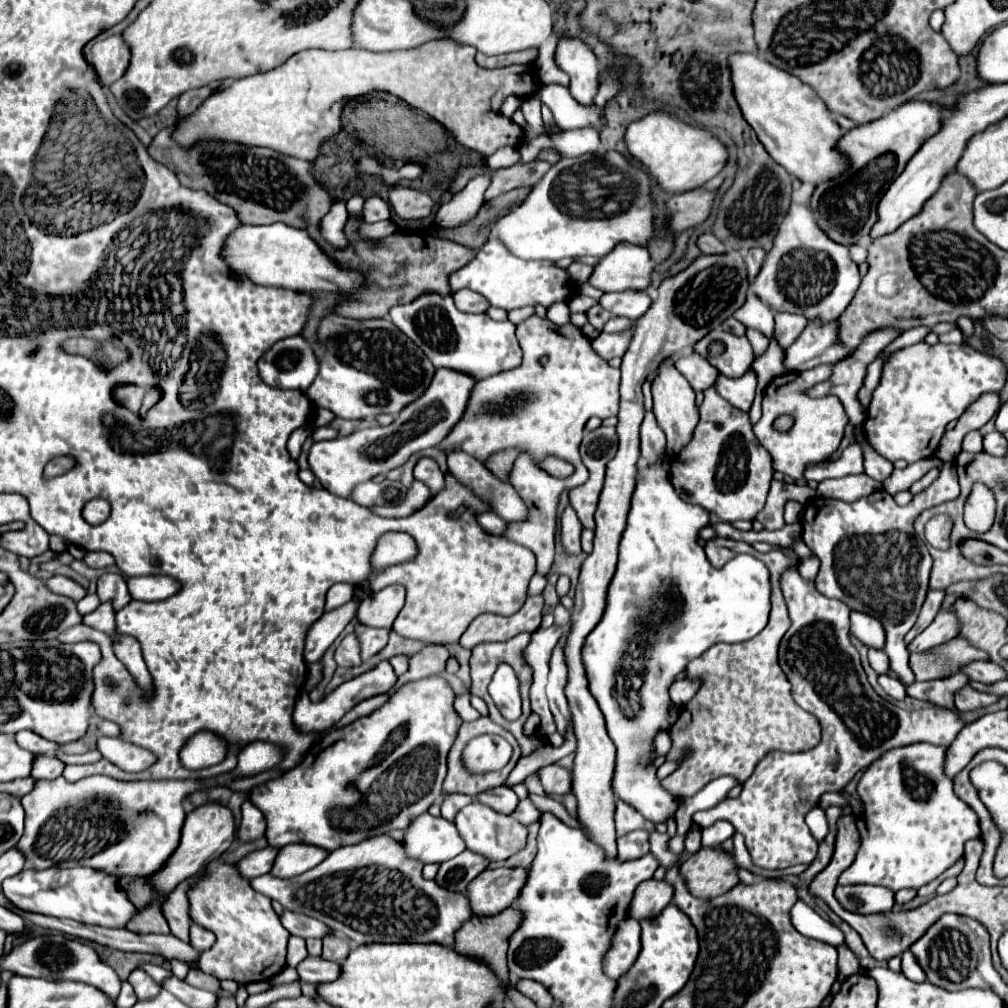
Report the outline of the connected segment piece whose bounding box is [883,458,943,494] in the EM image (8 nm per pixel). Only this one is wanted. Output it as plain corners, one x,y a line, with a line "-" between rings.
929,458
929,460
921,460
921,462
915,462
915,464
909,464
907,468
903,468
903,470
895,470
885,482
883,482
883,486
885,486
885,490
889,492
889,494
895,494
895,492
899,492
899,490
909,490
909,486
913,484
913,482
917,482
929,468
941,468
943,466
943,462
941,460
937,460
937,458

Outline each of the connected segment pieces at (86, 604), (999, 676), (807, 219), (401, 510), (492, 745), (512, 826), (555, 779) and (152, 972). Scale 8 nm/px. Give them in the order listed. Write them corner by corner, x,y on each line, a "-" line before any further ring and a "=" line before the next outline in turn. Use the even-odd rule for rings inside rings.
87,594
87,596
85,596
83,600
79,600
77,604
79,604
79,612
81,612
81,614
89,614
89,612
93,612
101,602
99,602
97,594
=
973,660
973,662
969,662
969,664
961,666
961,672
967,674
971,680
987,682
987,684
1007,678
1005,672
999,666
995,666
993,662
985,662
985,660
=
791,202
779,232
773,238
773,248
769,250
761,272
751,282
749,290
767,302
773,312
793,312
805,316
807,320
819,318
827,322
841,316
857,292
859,282
859,268
851,260
849,250
835,244
819,230
807,206
=
417,480
409,488
407,500
403,504
399,504
399,506
373,506
369,510
385,518
402,518
413,514
413,512
417,512
419,508
423,508
429,502
429,498
431,498
429,488
423,482
=
482,735
472,739
463,751
463,762
469,772
501,770
512,755
511,745
500,736
=
471,802
461,812
457,812
455,826
457,826
461,838
465,840
467,848
471,852
477,852
477,854
485,856
491,862
505,860
505,858
513,856
515,852
519,852
525,846
525,838
527,838
527,826
523,826
515,818
499,814
493,808
483,806
479,802
=
549,764
537,772
547,794
567,794
571,792
571,770
557,764
=
143,964
141,966
157,984
161,984
165,978
169,978
171,976
171,972
169,970
165,970
165,968
161,968
161,966
153,966
153,964

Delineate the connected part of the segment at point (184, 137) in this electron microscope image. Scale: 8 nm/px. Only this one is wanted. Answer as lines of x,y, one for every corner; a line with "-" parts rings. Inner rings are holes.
449,38
431,40
425,46
397,52
351,48
339,52
305,50
293,54
279,68
235,80
229,88
213,92
197,112
175,124
171,136
185,150
211,138
273,148
283,156
313,160
319,154
321,142
329,140
341,128
339,102
373,90
399,96
443,124
461,146
489,156
505,144
521,146
523,130
501,114
501,102
509,94
531,96
535,92
535,66
481,68
475,62
475,48
457,44

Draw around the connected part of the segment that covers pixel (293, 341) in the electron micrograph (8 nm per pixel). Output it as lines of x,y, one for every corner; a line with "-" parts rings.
289,336
275,342
273,348
261,356
257,366
259,378
267,386
283,390
307,390
319,372
317,358
301,336

